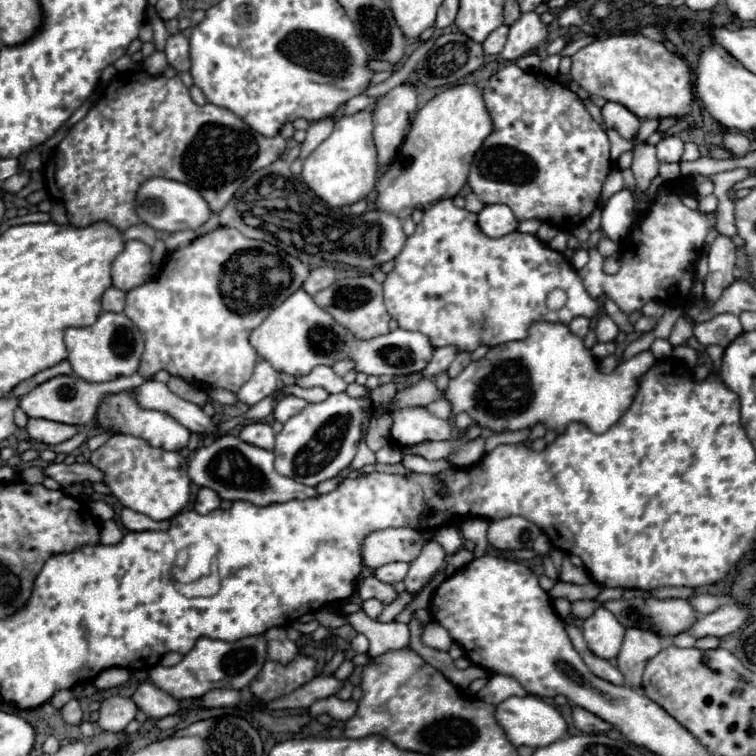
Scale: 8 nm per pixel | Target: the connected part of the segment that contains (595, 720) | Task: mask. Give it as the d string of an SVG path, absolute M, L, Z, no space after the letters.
M574 707L572 711L574 715L574 725L582 731L582 733L606 733L606 731L612 731L614 727L610 723L606 723L604 719L596 717L594 713L582 709L582 707Z

